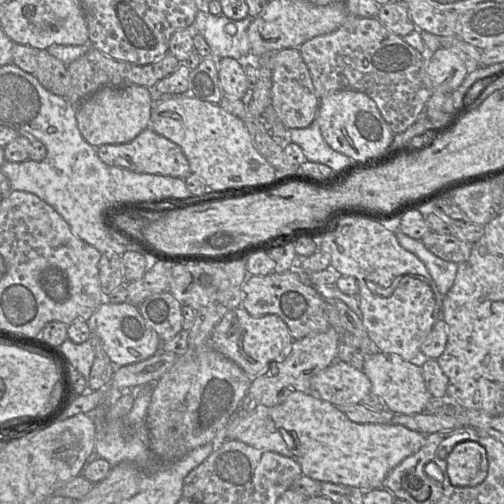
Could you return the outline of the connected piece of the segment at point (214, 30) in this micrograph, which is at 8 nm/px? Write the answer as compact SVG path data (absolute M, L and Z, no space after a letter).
M198 11L193 28L203 36L212 55L240 59L249 53L247 30L254 18L232 20L221 15Z

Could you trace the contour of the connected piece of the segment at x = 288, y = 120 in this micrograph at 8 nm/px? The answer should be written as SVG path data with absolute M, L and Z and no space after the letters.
M285 48L270 56L271 104L283 124L288 128L306 128L317 117L320 97L317 95L308 67L298 48Z

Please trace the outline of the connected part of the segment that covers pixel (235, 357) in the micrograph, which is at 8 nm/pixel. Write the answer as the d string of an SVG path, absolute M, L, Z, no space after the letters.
M242 307L226 313L211 337L211 346L236 363L249 377L256 377L272 363L284 358L290 352L293 342L287 325L280 317L273 314L254 317Z

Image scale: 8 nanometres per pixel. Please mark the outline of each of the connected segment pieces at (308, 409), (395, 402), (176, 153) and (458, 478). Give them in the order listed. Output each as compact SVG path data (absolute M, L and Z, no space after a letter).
M293 392L282 403L273 407L258 405L253 411L247 414L237 413L237 415L229 422L229 424L224 429L224 436L227 440L238 440L257 449L276 452L295 460L301 466L303 476L308 476L320 482L341 484L359 490L361 492L382 488L384 480L388 473L405 458L417 452L424 444L426 439L425 434L410 430L398 424L359 424L352 422L339 407L331 404L330 402L320 399L315 394L306 394L302 392Z
M379 352L366 355L362 370L371 382L371 394L379 397L388 411L405 415L425 412L431 396L425 385L420 365L413 364L397 354Z
M150 128L124 144L107 144L96 147L98 157L107 165L124 168L137 173L156 174L185 179L192 172L182 149L172 141Z
M477 442L457 444L447 458L447 473L454 486L477 486L485 480L487 472L487 453Z

